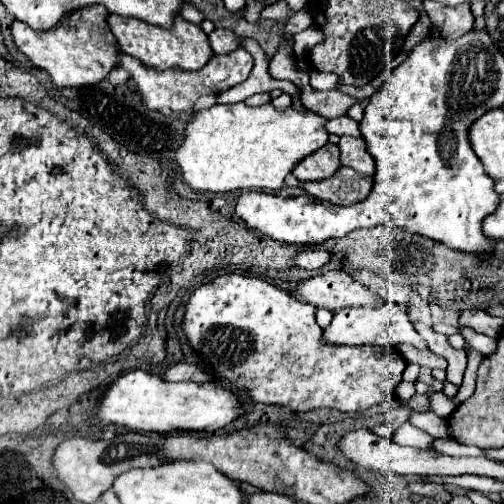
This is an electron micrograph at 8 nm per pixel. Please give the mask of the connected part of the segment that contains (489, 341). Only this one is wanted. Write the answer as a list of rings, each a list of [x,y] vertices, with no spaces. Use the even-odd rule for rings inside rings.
[[[460,327],[460,335],[466,339],[466,349],[475,350],[483,355],[490,355],[496,351],[498,339],[476,333],[472,327]]]

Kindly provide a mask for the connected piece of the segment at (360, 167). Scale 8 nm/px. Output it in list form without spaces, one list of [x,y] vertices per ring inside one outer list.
[[[342,135],[338,147],[340,147],[340,163],[344,167],[354,169],[362,177],[374,179],[374,175],[376,175],[376,161],[366,151],[366,143],[362,141],[362,137]]]

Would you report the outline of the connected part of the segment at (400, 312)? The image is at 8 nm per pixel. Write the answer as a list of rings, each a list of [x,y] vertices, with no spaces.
[[[386,303],[376,309],[342,309],[334,315],[332,323],[322,333],[322,343],[326,345],[382,345],[396,347],[400,343],[414,345],[416,349],[428,349],[422,337],[416,333],[408,313],[398,303]]]

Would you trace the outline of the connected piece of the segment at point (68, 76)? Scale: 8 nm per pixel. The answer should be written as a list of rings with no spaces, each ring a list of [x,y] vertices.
[[[86,5],[66,13],[58,25],[46,31],[36,31],[22,21],[12,23],[12,39],[20,53],[24,53],[36,67],[46,69],[58,87],[84,87],[102,81],[116,65],[118,43],[106,23],[108,11],[104,5]]]

